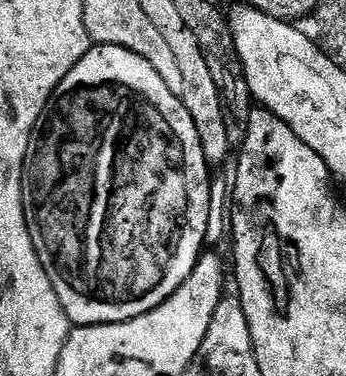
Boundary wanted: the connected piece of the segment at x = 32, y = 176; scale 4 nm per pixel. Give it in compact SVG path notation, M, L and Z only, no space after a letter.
M107 43L91 46L88 54L72 69L72 73L68 73L68 77L64 77L64 81L60 81L60 85L56 85L48 105L44 105L44 113L40 113L40 121L36 121L36 125L32 129L32 137L28 141L28 153L24 157L24 165L22 166L22 204L28 221L28 233L32 237L32 245L36 245L40 265L44 265L44 273L48 273L48 281L52 281L52 289L56 289L56 297L60 297L60 305L66 316L70 318L71 324L79 327L95 327L105 323L123 323L129 319L140 317L159 307L193 273L194 266L198 263L198 256L203 254L205 247L202 246L206 243L206 230L210 227L210 174L212 174L212 168L204 157L204 149L200 149L200 133L196 133L196 125L192 121L192 117L188 117L188 109L184 109L180 96L172 93L172 89L168 89L168 85L164 85L160 73L156 73L156 69L152 69L152 65L144 57L140 57L123 47Z

